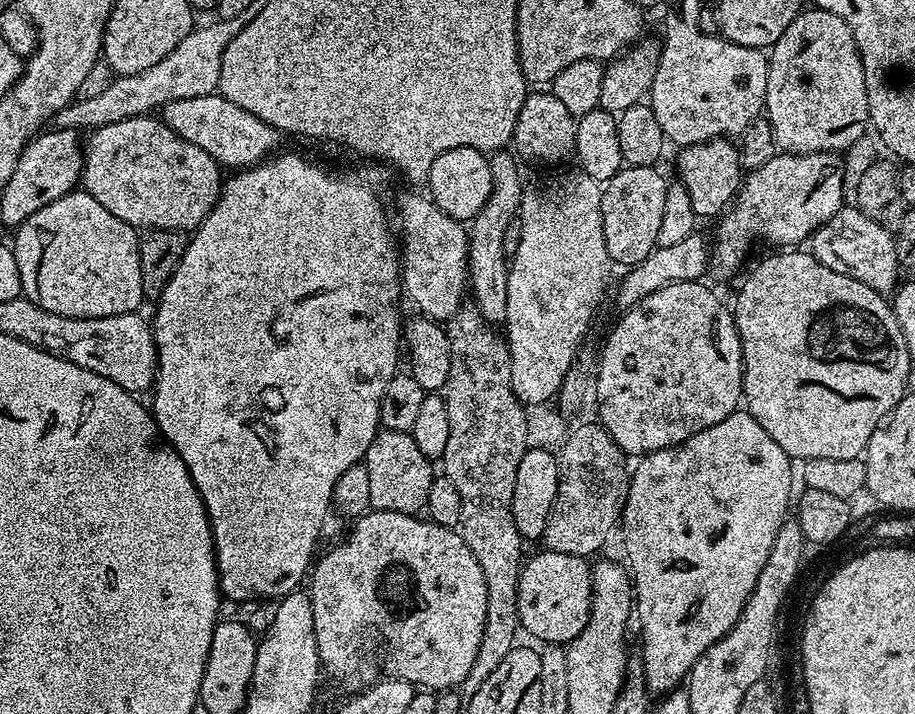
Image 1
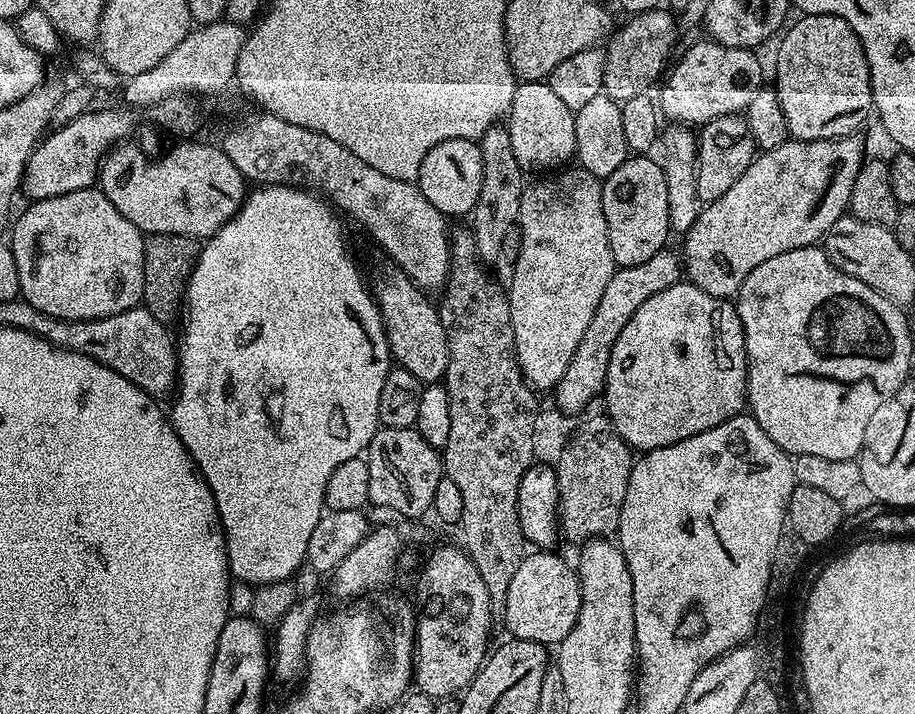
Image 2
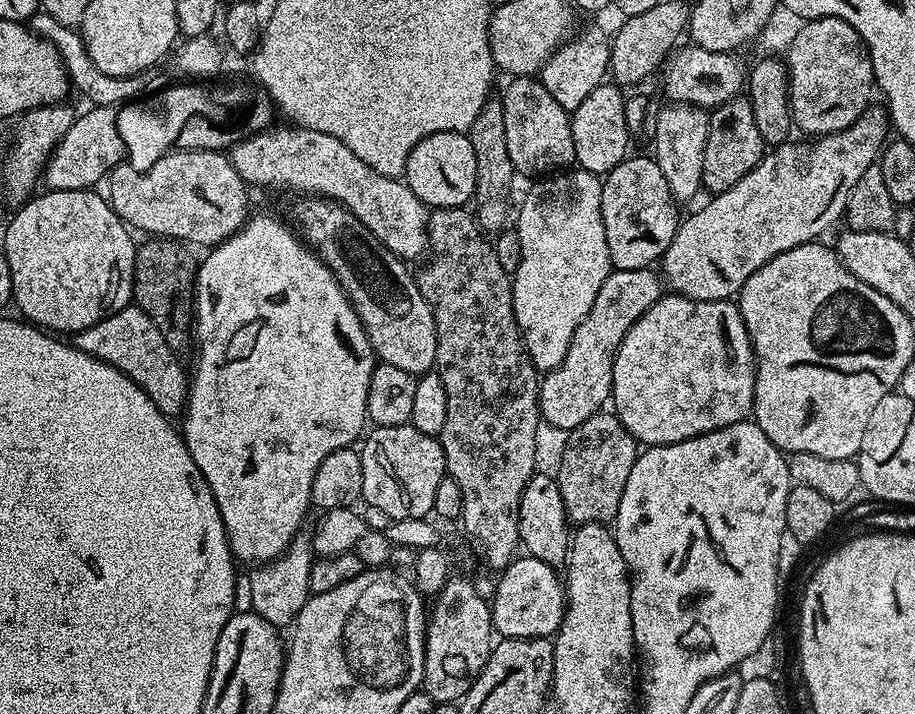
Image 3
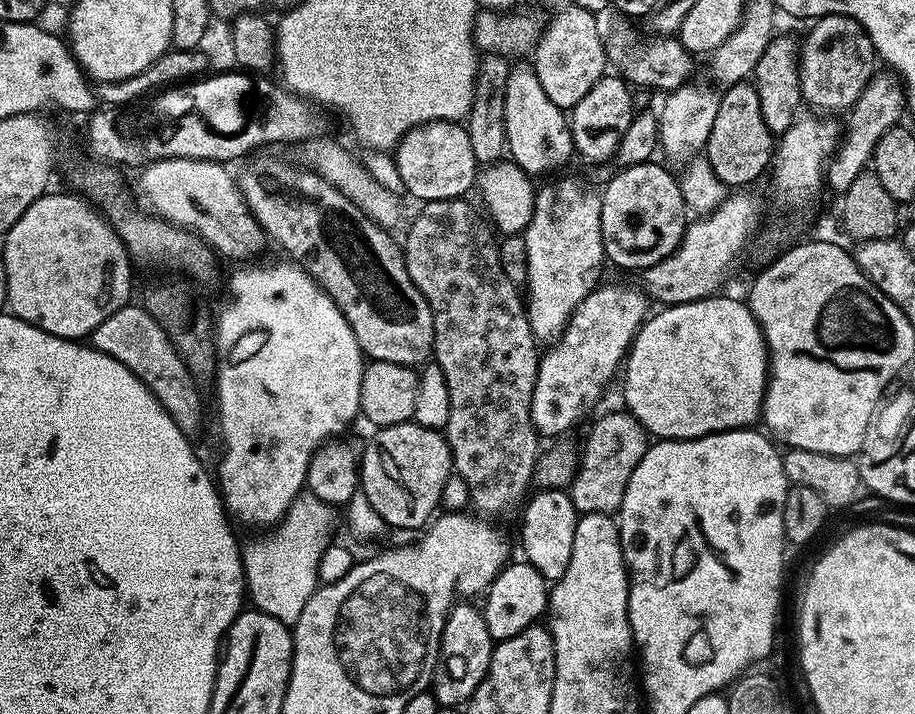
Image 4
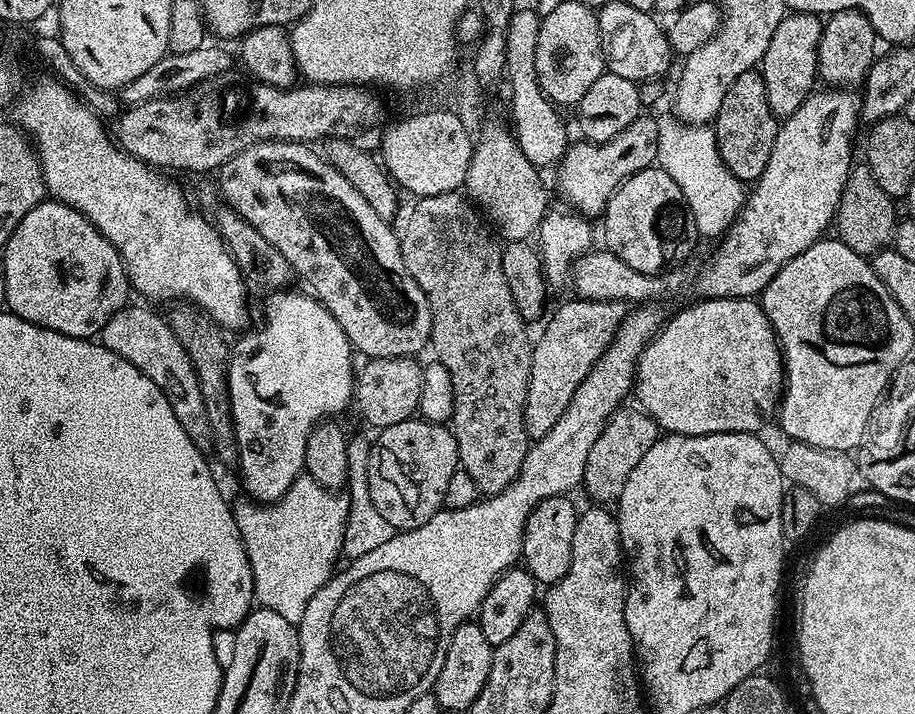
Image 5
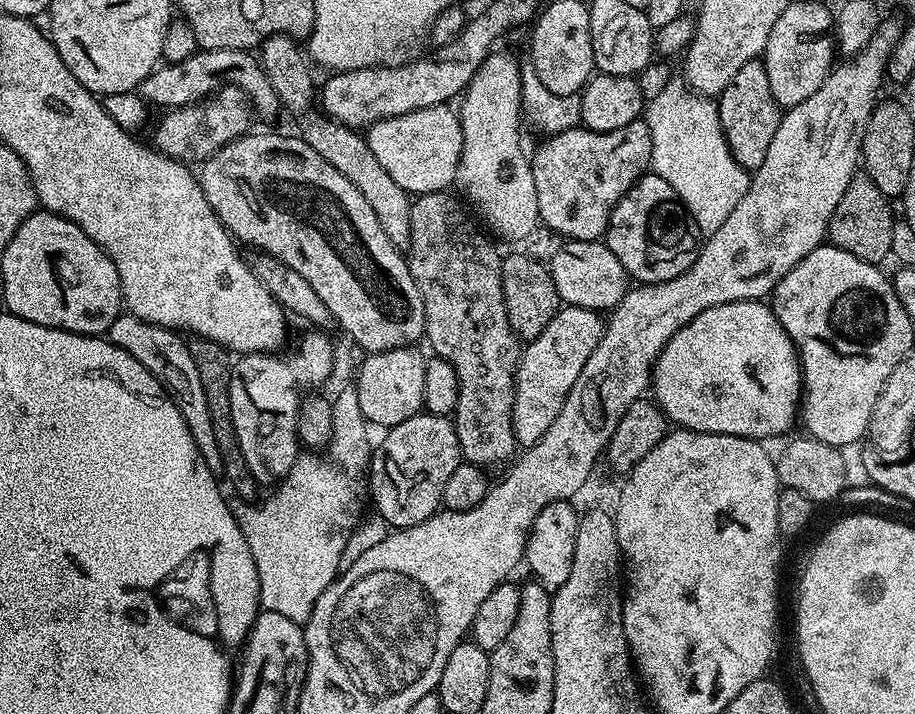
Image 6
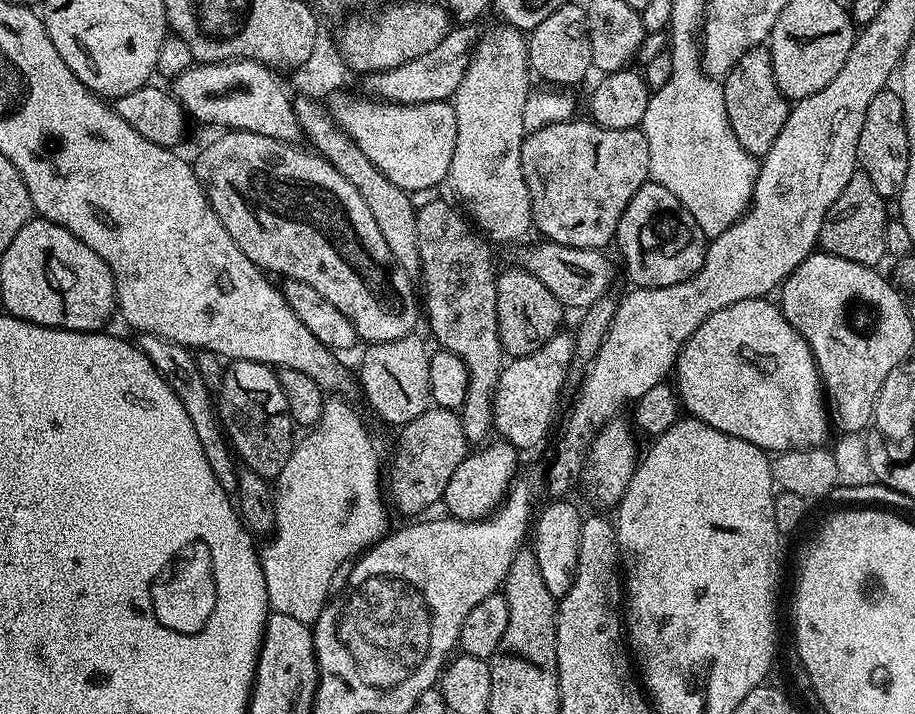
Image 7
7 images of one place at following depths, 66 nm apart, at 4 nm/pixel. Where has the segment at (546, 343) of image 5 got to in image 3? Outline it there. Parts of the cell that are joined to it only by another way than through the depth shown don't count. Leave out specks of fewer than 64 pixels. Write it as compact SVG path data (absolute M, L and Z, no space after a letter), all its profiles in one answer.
M651 267L634 270L621 268L612 270L602 282L593 308L570 338L569 352L557 368L539 381L538 403L545 425L553 424L563 430L574 429L609 403L618 346L622 338L626 338L630 326L634 326L652 304L658 303L662 295L661 277L657 273L655 276L652 271Z

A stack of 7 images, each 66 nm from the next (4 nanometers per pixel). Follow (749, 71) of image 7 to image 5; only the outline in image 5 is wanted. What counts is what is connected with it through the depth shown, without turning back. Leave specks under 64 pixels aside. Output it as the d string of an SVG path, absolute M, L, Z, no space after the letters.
M753 70L734 78L730 90L726 90L726 98L722 98L714 127L718 154L730 174L745 182L755 182L762 170L766 170L766 162L770 162L770 150L774 150L780 129L778 117L770 110L770 102L766 102L766 84L759 71Z

